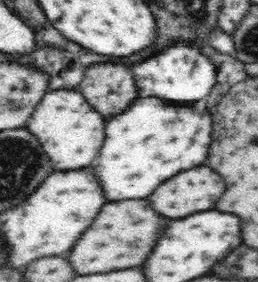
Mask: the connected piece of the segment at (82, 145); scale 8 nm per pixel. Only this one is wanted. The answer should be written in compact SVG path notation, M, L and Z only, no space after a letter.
M66 89L50 90L36 105L28 121L28 131L40 141L54 171L72 171L82 169L96 159L104 141L104 117L98 115L80 93Z

